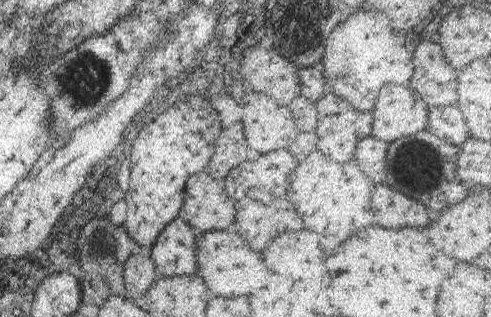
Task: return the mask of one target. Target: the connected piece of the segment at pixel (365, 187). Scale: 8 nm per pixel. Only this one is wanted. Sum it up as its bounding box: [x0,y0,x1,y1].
[288,156,374,254]

